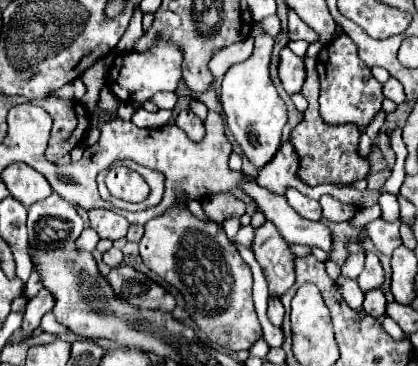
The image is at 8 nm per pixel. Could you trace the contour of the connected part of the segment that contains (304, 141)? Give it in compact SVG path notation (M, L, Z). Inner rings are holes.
M304 58L308 76L306 76L301 93L308 101L308 110L304 112L304 120L292 130L292 144L300 156L300 178L308 184L350 184L364 178L370 172L370 160L358 156L358 140L360 132L355 124L348 123L338 126L324 126L320 118L318 98L320 93L320 80L316 71L316 62L312 58Z

